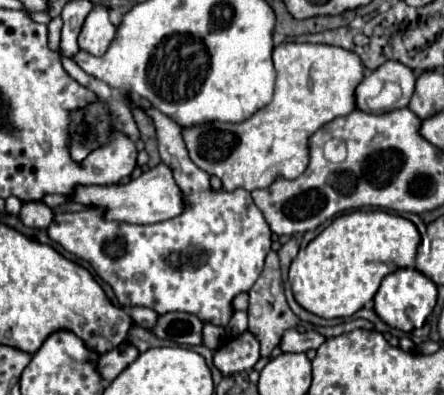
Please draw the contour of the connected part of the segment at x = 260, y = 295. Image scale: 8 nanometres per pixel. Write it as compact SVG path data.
M270 251L266 257L266 265L262 275L258 277L254 287L248 292L249 306L248 306L248 331L260 341L260 355L262 357L270 357L272 349L278 345L280 335L286 329L298 327L302 321L292 313L292 309L286 303L284 297L284 289L282 289L282 279L280 279L280 261L278 261L278 253Z

